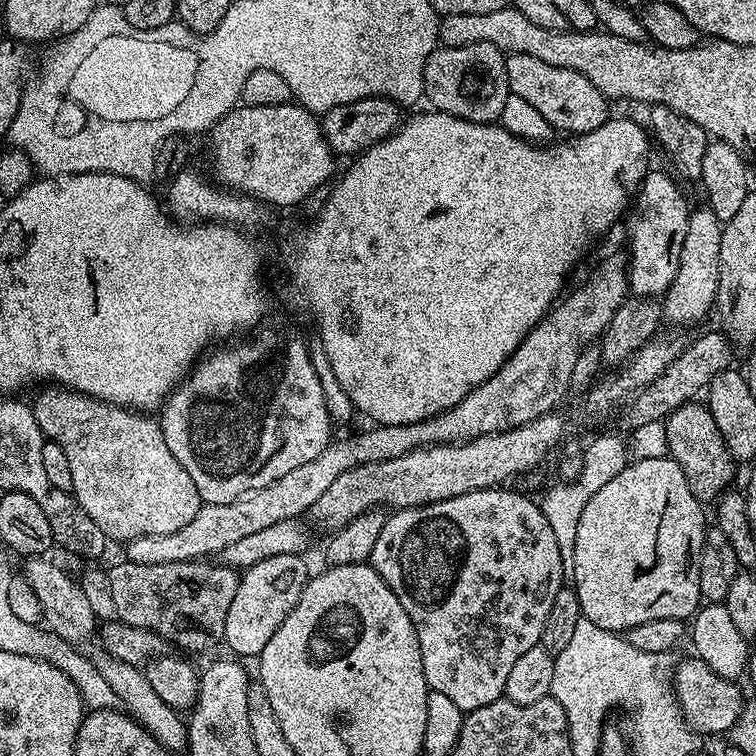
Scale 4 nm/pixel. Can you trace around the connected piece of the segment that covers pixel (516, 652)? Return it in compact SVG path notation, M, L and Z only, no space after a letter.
M508 486L483 488L470 494L462 494L458 498L446 498L446 502L434 502L417 508L402 508L393 511L388 517L386 526L382 526L382 534L374 545L371 566L376 573L394 590L398 602L402 602L402 610L410 614L412 625L418 638L418 646L422 654L422 670L431 691L446 694L465 714L478 710L478 706L490 706L490 702L501 699L506 690L506 677L510 674L514 662L526 654L535 644L540 643L540 635L546 626L546 618L550 618L550 606L554 606L554 594L566 580L566 556L558 546L554 530L547 521L541 505L520 492L511 492Z

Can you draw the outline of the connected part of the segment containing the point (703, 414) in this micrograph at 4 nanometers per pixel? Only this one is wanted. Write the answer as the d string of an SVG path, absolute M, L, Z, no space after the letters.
M703 403L684 404L674 410L664 420L664 429L668 456L679 466L682 474L686 474L686 482L690 485L690 494L694 494L694 498L702 502L715 502L723 492L733 487L737 461L733 460L726 446L726 438L722 438L722 430L718 430L718 422L714 422L714 414L710 414Z

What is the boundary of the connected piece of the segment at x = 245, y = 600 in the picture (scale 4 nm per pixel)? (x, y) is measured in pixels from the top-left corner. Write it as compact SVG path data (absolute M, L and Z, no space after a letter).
M278 554L278 558L266 558L266 562L258 562L258 566L243 569L238 590L234 590L234 602L230 602L230 610L226 614L223 643L233 657L259 657L260 651L274 638L274 630L282 626L286 614L294 610L304 585L310 579L310 571L304 565L305 557L294 554Z

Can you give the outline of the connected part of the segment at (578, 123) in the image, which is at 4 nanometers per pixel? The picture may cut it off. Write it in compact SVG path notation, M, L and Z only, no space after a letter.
M509 52L505 55L506 78L508 90L524 104L529 104L546 123L560 134L575 134L581 136L590 130L598 130L610 118L609 101L582 74L574 70L562 70L562 66L550 66L538 58L530 58L530 54Z

